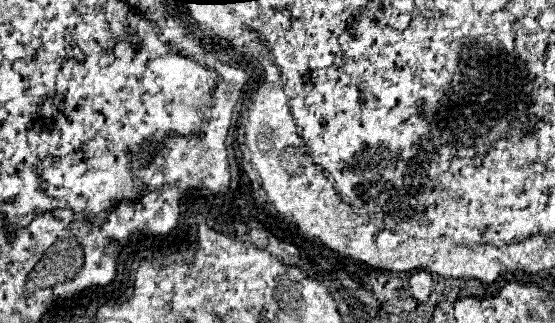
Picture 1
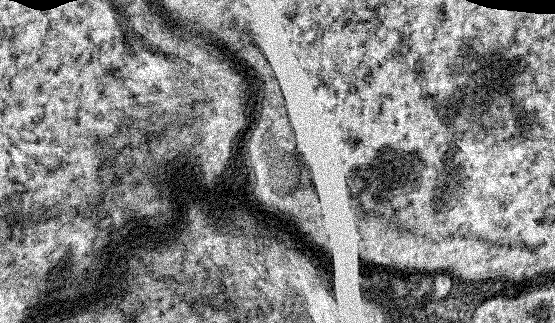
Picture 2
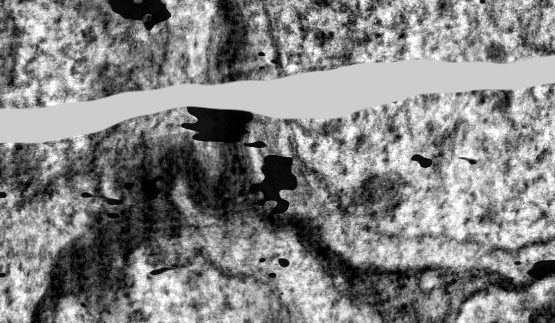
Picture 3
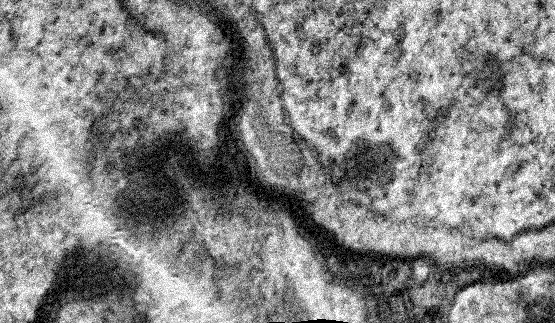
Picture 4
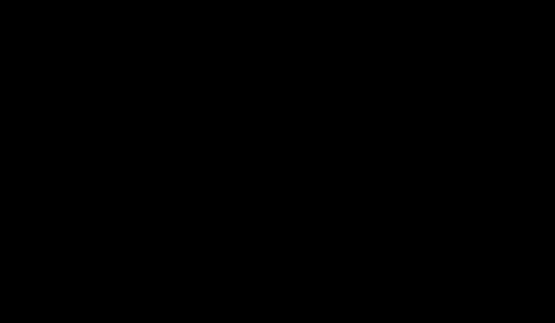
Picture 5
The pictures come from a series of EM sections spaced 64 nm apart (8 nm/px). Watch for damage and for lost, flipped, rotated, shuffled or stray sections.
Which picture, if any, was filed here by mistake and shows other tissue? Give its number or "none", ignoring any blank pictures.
none

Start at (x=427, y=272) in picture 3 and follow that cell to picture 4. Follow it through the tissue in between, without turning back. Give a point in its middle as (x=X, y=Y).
(x=421, y=268)

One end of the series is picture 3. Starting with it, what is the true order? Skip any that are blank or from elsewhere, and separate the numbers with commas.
3, 4, 2, 1

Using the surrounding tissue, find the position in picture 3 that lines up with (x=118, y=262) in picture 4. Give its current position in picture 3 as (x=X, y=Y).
(x=111, y=265)

